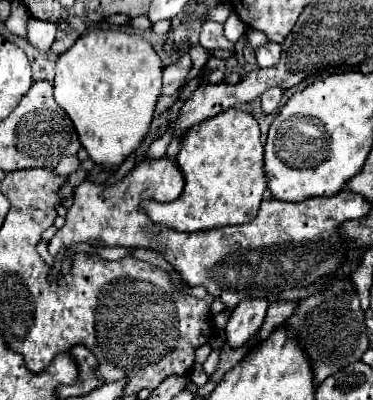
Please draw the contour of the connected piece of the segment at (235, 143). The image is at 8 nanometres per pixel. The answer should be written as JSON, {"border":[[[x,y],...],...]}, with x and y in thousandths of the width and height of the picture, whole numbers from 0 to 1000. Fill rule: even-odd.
{"border":[[[611,273],[509,318],[472,408],[499,453],[488,488],[456,508],[397,503],[381,513],[413,558],[440,558],[477,578],[520,583],[568,568],[643,563],[686,543],[713,478],[713,438],[708,363],[697,353],[692,303],[670,283]]]}

